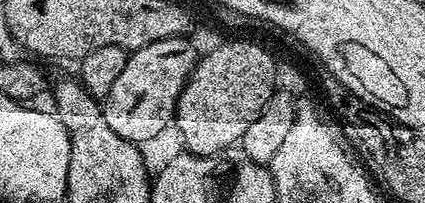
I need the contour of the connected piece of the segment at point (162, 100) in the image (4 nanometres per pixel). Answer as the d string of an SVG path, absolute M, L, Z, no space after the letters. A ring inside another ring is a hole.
M183 36L166 38L128 53L125 69L113 83L113 88L109 88L109 96L101 102L105 121L117 136L144 144L153 141L166 126L172 125L175 105L197 61L197 53L187 40Z

